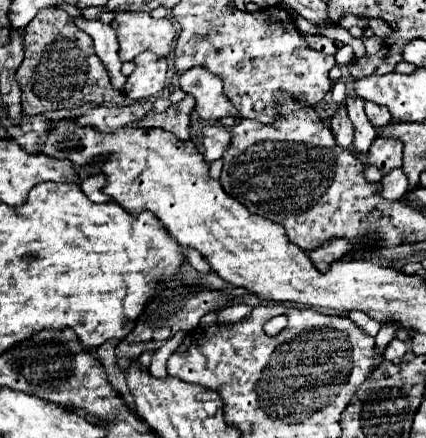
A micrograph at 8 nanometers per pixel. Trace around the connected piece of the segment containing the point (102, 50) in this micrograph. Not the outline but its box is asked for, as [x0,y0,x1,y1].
[74,19,126,91]

